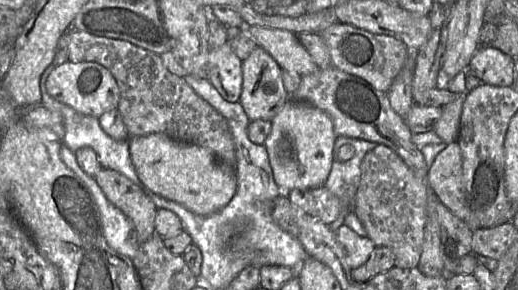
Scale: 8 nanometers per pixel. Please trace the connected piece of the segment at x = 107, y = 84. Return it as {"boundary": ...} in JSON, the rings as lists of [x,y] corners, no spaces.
{"boundary":[[[68,60],[52,69],[45,84],[52,98],[84,115],[98,119],[103,113],[118,108],[120,90],[117,82],[108,69],[96,62]]]}

